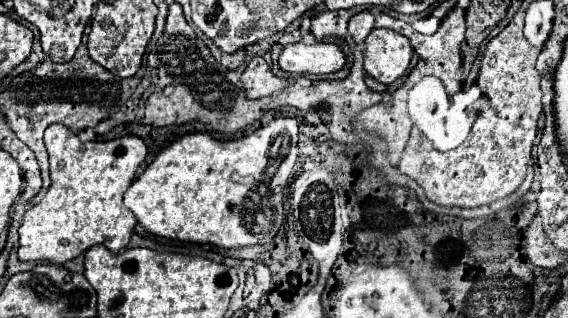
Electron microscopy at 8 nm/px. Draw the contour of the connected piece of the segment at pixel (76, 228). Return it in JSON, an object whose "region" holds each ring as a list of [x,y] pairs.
{"region":[[[50,124],[44,132],[44,144],[50,156],[52,184],[46,196],[22,218],[18,258],[62,266],[96,244],[118,254],[128,246],[136,226],[136,218],[122,204],[122,196],[148,154],[144,140],[126,134],[108,142],[82,142],[64,124]]]}

